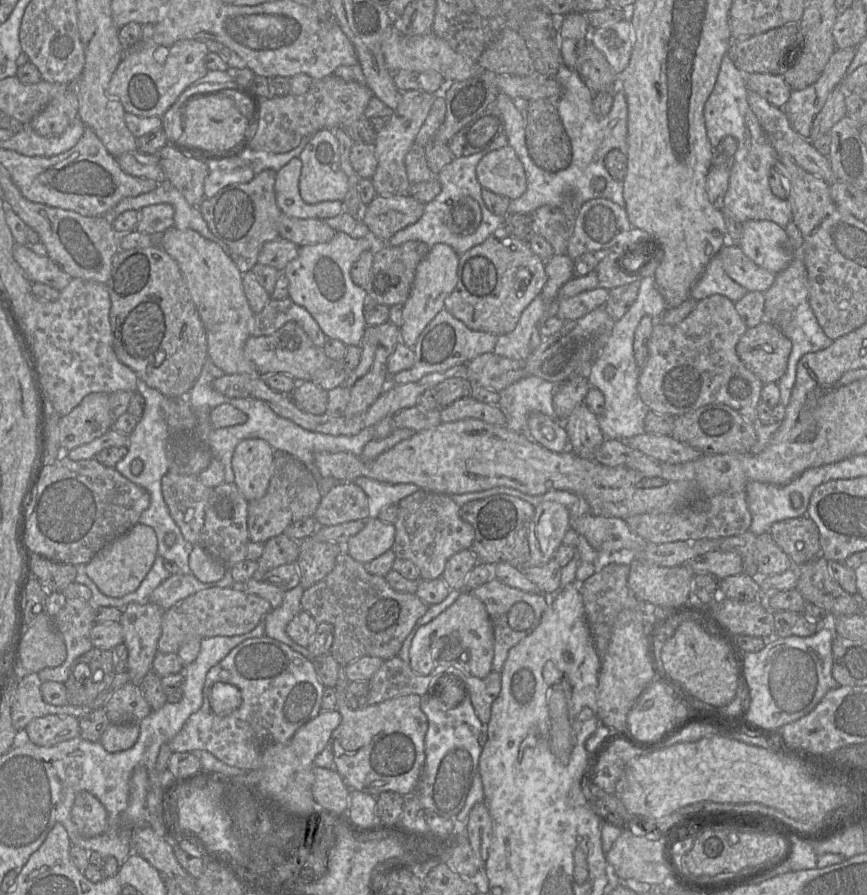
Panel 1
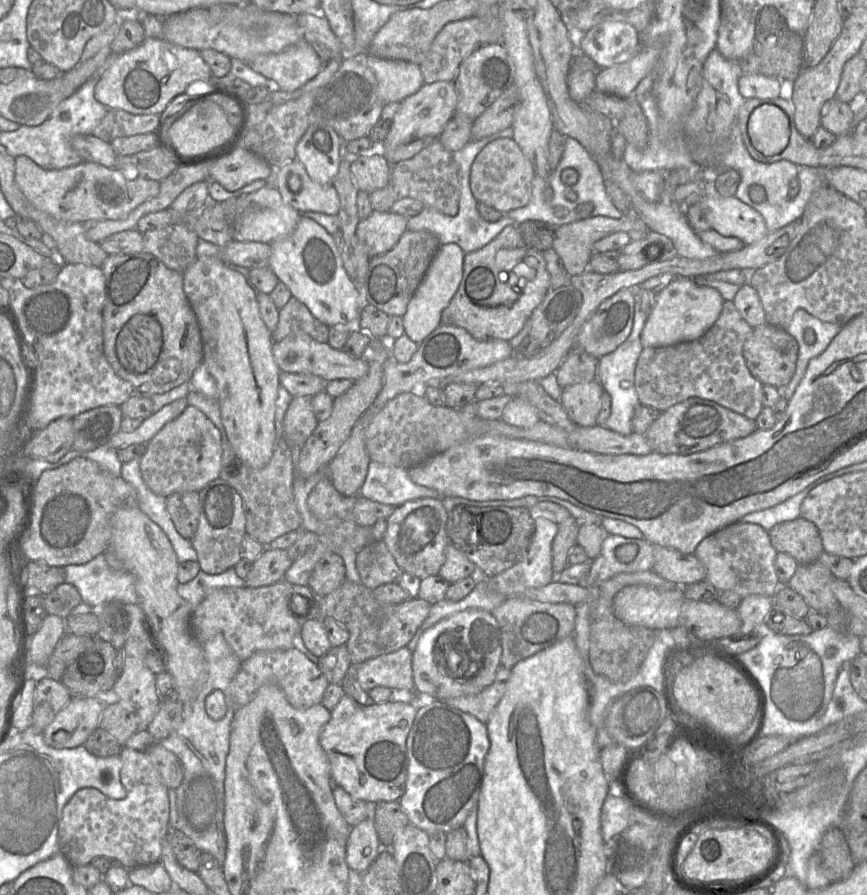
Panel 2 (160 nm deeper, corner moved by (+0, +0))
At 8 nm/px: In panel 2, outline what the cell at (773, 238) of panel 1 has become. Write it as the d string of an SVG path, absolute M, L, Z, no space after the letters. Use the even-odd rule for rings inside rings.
M705 188L704 195L698 202L710 229L715 230L722 236L736 237L745 245L749 245L757 242L768 233L763 217L735 196L724 197L713 188Z

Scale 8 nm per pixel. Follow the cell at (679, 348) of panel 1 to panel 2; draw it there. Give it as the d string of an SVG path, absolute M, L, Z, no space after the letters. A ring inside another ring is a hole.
M724 300L722 311L715 321L715 323L712 325L712 327L705 332L701 337L688 341L688 342L680 342L674 345L670 346L660 346L660 347L647 347L643 348L642 352L640 354L640 357L638 359L636 370L635 370L635 389L637 392L637 396L639 398L640 404L652 407L660 412L665 411L666 409L681 403L689 398L701 398L709 401L714 401L717 404L726 407L732 411L735 411L741 415L744 415L745 417L756 420L756 418L759 416L760 412L763 409L763 403L762 403L762 394L763 394L763 384L758 381L749 371L746 361L743 356L743 345L745 341L748 339L748 337L751 335L754 328L752 328L740 315L739 311L735 307L734 303L732 301L726 301Z

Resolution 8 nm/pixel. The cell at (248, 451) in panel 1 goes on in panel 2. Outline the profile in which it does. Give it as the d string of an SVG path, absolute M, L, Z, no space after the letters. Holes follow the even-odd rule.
M198 257L183 273L183 289L200 327L203 362L216 382L227 441L247 466L262 469L278 441L275 404L280 369L272 353L272 334L260 315L258 292L251 283L249 269L239 269L230 261L214 257Z

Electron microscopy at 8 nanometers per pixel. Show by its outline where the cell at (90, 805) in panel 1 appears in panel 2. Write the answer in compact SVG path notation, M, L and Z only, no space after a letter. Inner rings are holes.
M123 747L120 758L122 762L120 780L127 793L124 799L114 800L95 788L86 787L78 790L62 811L58 828L59 852L72 866L88 865L97 857L116 860L126 870L160 862L163 839L169 834L168 788L150 761L147 751Z

